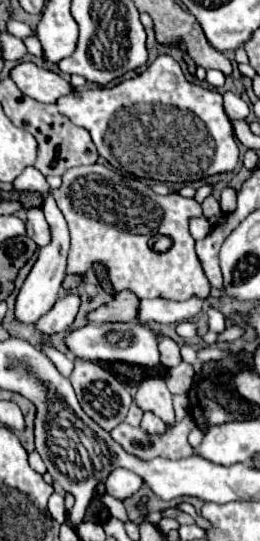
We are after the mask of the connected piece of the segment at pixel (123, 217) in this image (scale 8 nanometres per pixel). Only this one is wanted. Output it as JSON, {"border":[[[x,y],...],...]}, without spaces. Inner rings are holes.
{"border":[[[95,162],[89,166],[75,166],[63,174],[63,184],[51,192],[59,210],[63,212],[69,230],[71,230],[71,250],[69,250],[69,274],[83,274],[95,262],[103,262],[109,270],[109,280],[119,294],[121,290],[129,290],[139,298],[169,298],[169,300],[189,300],[189,298],[209,298],[211,286],[205,278],[201,262],[195,254],[195,240],[187,230],[187,222],[191,216],[201,216],[201,204],[195,198],[183,198],[177,192],[159,196],[145,182],[113,172],[111,168]],[[153,234],[165,234],[171,238],[171,248],[167,252],[155,252],[149,242]]]}

